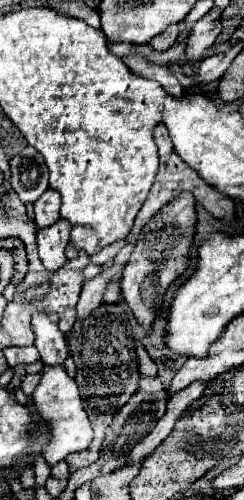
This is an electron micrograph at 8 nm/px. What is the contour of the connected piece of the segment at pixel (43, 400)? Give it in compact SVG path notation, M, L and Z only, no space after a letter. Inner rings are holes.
M45 366L39 386L33 392L33 402L41 414L43 420L51 422L51 440L43 448L43 456L50 468L53 468L59 460L67 456L67 452L81 452L87 450L93 440L93 430L87 418L87 412L83 410L81 396L77 390L77 384L73 378L67 376L63 366ZM55 436L57 436L57 448L55 448Z

